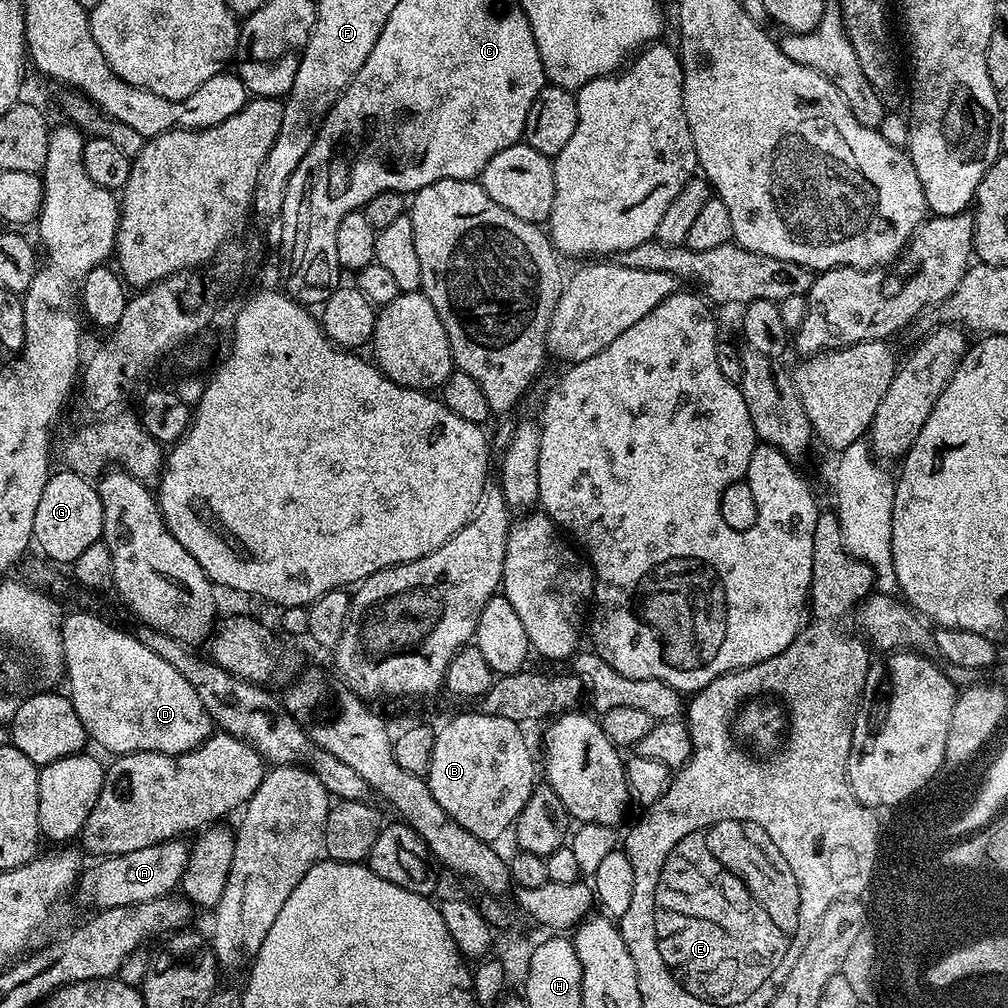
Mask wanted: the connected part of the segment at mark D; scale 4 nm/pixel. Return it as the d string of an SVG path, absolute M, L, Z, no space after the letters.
M68 612L62 626L62 650L64 651L64 671L68 689L66 695L71 700L82 726L93 741L97 740L111 754L126 752L161 752L167 756L177 756L183 752L193 752L213 735L214 725L202 698L166 662L158 658L154 650L142 646L142 642L131 631L119 632L112 624L107 624L100 616L92 612Z

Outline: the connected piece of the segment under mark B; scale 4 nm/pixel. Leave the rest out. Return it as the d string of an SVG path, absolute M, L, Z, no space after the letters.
M478 710L464 712L436 728L434 754L426 779L434 802L478 838L489 842L511 829L538 784L538 764L532 761L525 729L510 718L494 718Z

